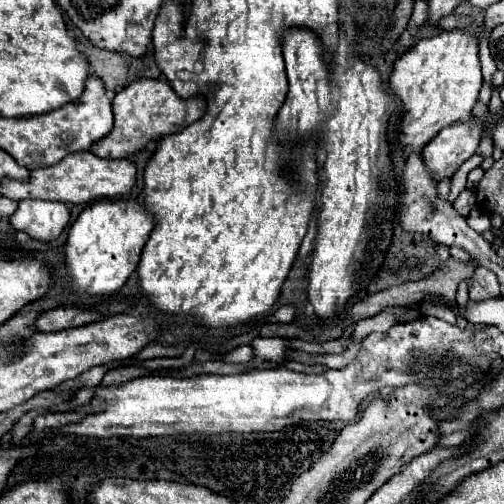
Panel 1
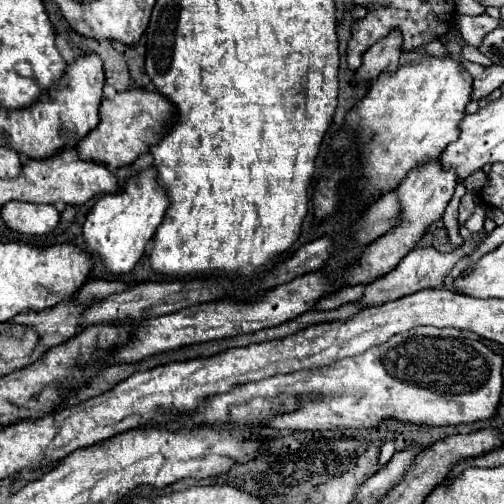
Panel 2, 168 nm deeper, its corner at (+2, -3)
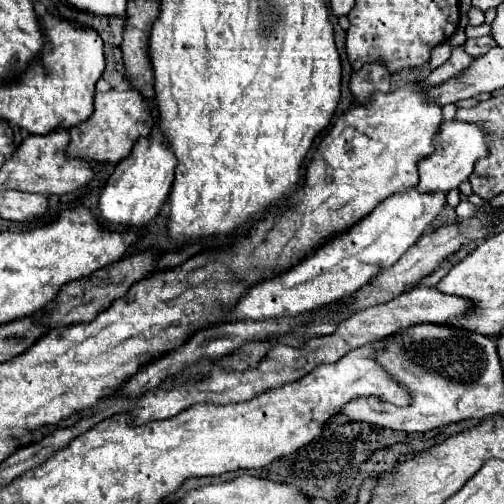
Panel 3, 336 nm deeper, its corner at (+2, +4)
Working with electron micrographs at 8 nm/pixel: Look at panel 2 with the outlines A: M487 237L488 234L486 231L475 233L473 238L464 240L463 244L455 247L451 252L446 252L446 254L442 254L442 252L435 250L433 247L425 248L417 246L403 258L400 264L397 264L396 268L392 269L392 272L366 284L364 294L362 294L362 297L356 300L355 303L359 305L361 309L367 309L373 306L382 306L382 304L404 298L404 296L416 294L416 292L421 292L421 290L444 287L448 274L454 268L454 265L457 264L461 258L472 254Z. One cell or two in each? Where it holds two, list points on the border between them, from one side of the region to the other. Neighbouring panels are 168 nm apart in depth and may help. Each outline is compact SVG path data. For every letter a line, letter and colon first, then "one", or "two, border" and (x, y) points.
A: one

